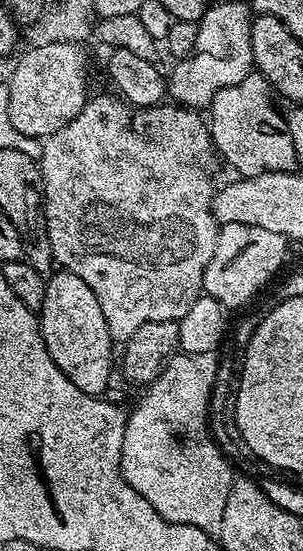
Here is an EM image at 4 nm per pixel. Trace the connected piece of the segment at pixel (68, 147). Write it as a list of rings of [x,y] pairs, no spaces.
[[[117,95],[94,96],[87,99],[86,104],[68,122],[68,126],[60,126],[56,134],[45,137],[42,146],[40,167],[42,170],[42,198],[44,201],[44,240],[50,243],[50,252],[54,255],[57,267],[64,272],[76,274],[76,278],[84,278],[84,282],[96,294],[96,302],[100,302],[100,310],[104,313],[104,322],[108,322],[108,334],[115,342],[125,342],[148,322],[182,321],[184,314],[192,310],[192,302],[203,295],[202,279],[208,262],[212,262],[212,254],[216,250],[216,238],[220,227],[214,216],[214,160],[216,153],[210,140],[210,129],[207,121],[202,120],[197,111],[183,108],[173,102],[154,104],[151,108],[135,108]]]

